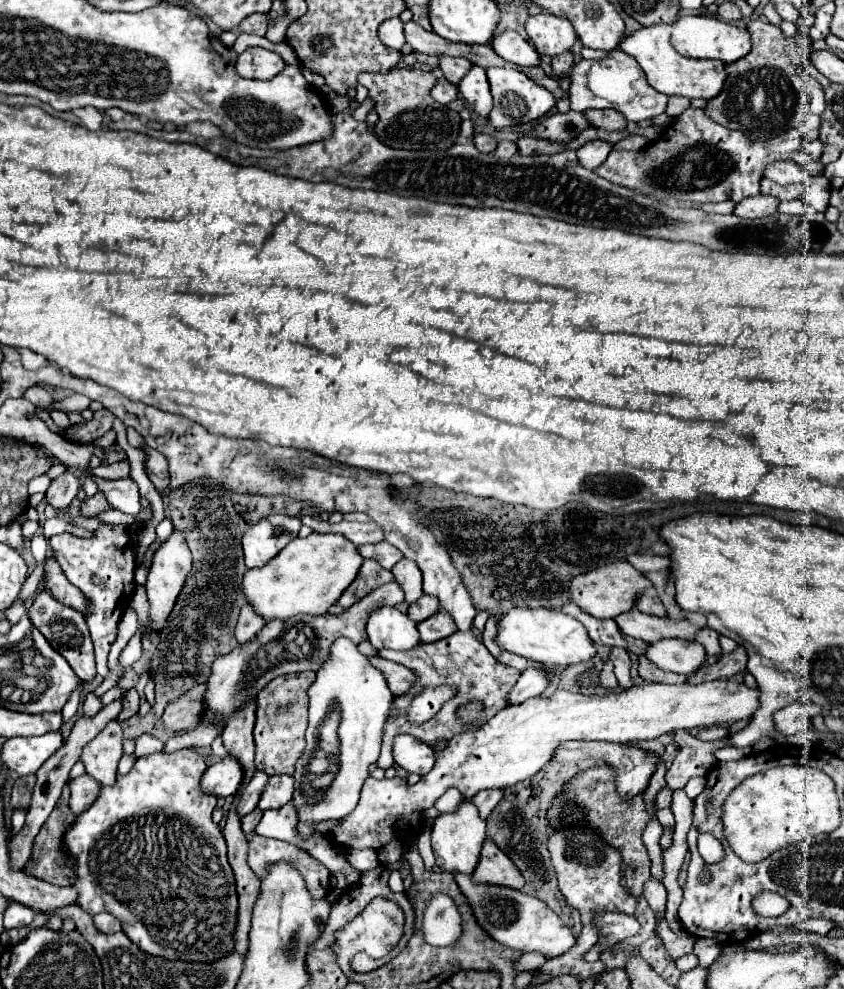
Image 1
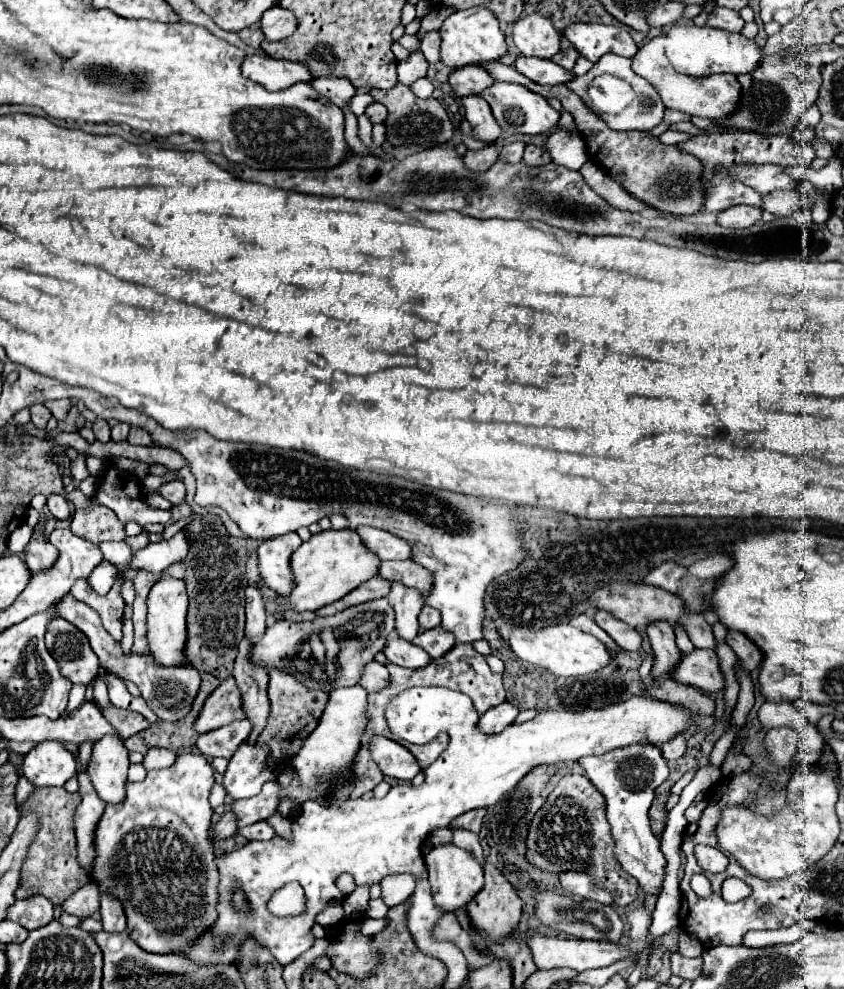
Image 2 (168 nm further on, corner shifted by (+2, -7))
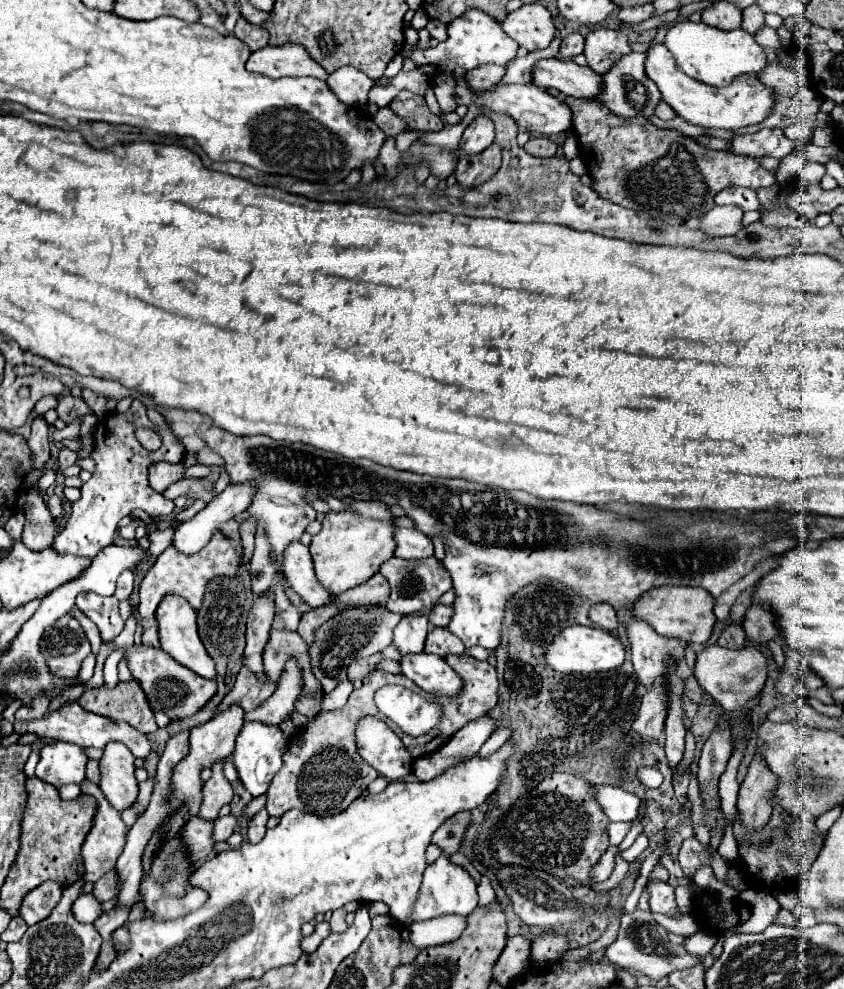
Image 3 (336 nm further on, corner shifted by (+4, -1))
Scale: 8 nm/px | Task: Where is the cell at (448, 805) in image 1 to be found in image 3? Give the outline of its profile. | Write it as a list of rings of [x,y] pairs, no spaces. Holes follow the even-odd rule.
[[[482,873],[482,877],[480,877],[478,895],[480,895],[480,905],[490,905],[490,903],[496,899],[494,889],[492,889],[492,885],[490,885],[490,879],[488,879],[484,873]]]

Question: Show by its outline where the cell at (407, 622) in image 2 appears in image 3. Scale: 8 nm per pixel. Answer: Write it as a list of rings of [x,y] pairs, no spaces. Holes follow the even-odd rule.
[[[402,615],[400,623],[394,627],[394,645],[400,655],[418,653],[424,649],[424,639],[428,635],[428,617],[426,615]]]

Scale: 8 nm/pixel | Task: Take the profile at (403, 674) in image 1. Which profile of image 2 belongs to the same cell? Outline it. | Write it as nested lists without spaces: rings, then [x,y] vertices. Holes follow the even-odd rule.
[[[370,661],[366,667],[364,667],[364,673],[360,677],[360,685],[366,689],[366,691],[380,691],[388,685],[388,669],[378,663],[378,661]]]

